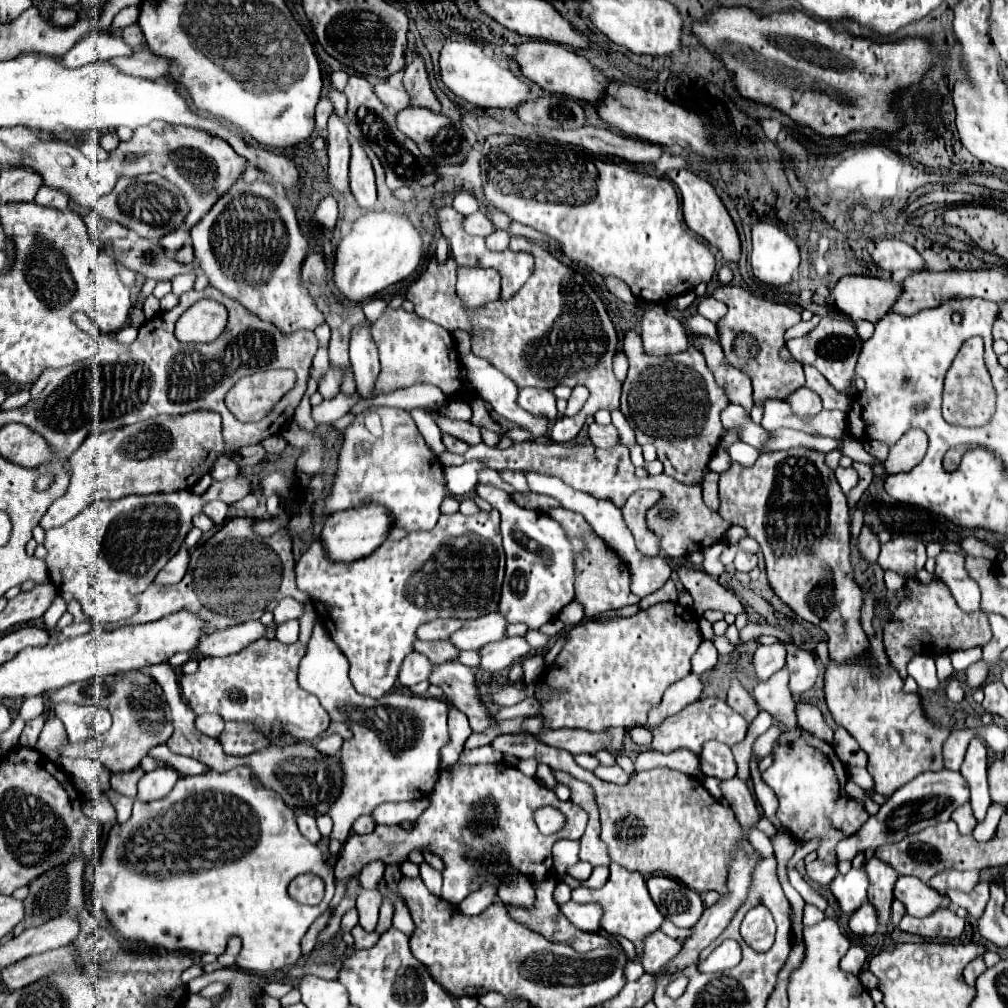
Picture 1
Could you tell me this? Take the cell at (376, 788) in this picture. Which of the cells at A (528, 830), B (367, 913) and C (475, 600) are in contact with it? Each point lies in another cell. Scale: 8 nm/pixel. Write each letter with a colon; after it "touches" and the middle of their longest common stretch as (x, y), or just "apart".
A: touches (435, 784)
B: apart
C: touches (349, 665)

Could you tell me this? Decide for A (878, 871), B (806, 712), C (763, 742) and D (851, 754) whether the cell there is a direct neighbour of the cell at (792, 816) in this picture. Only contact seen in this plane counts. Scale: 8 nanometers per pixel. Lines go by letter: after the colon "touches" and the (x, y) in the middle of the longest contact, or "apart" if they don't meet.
A: apart
B: touches (814, 734)
C: touches (777, 738)
D: touches (838, 756)

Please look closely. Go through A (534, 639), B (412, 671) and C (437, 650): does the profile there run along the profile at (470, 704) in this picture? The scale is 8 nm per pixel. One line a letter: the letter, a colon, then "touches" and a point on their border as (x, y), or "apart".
A: apart
B: touches (431, 672)
C: touches (445, 662)

